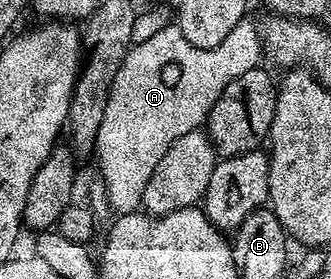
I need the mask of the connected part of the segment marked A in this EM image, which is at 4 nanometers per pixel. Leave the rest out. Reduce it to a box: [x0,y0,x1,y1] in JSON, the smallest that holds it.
[94,17,264,216]

